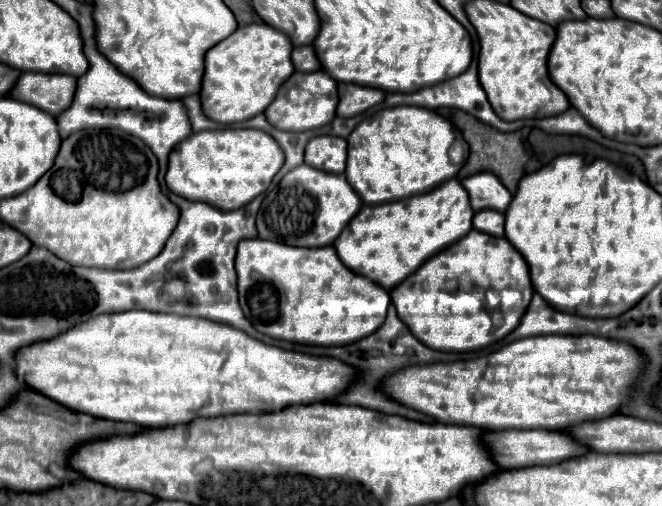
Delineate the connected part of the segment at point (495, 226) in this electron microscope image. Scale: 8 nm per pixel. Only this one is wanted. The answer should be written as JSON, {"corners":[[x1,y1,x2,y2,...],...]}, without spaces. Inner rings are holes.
{"corners":[[482,210,482,212,474,214,472,224,480,232,486,232,492,236,504,236,504,214,500,214,500,212]]}

